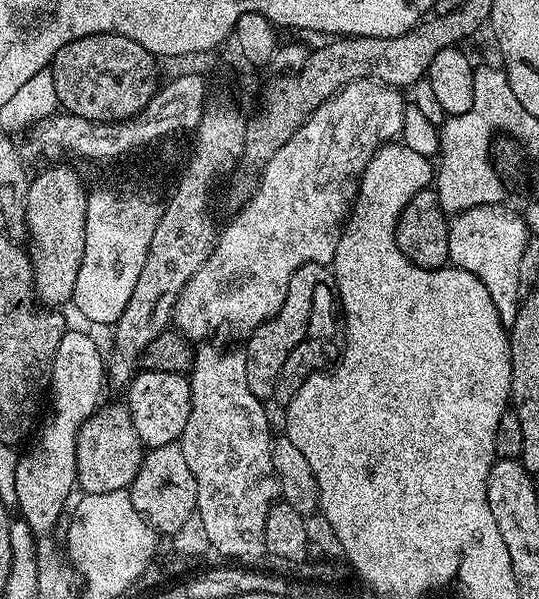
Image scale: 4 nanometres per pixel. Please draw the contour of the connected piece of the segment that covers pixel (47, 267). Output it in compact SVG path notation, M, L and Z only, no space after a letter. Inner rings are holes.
M49 167L46 171L41 171L38 175L34 174L29 180L29 188L27 189L27 205L25 206L25 223L28 234L33 235L33 251L31 247L31 258L33 261L33 286L37 288L37 298L42 304L48 305L50 308L57 309L62 305L60 303L68 304L73 298L73 290L75 283L79 277L79 267L83 265L83 251L85 249L85 226L87 225L87 209L85 208L85 201L87 198L87 186L81 180L81 175L77 171L72 171L69 167Z

